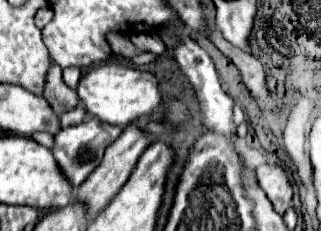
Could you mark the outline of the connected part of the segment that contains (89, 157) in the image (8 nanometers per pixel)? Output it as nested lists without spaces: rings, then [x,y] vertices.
[[[88,117],[84,123],[80,125],[72,125],[72,127],[64,127],[58,135],[56,135],[56,145],[52,149],[62,173],[72,179],[72,183],[78,187],[86,177],[88,173],[92,173],[100,161],[102,161],[102,155],[104,155],[104,149],[122,133],[122,127],[118,125],[110,125],[110,123],[102,123],[100,119],[94,119],[94,117]]]

